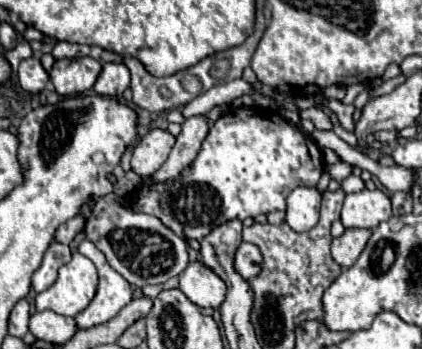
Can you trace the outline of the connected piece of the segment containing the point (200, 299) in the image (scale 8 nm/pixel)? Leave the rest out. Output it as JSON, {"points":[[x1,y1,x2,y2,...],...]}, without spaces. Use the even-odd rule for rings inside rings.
{"points":[[194,261,180,275,180,291,198,307,218,309,226,297,226,283,202,261]]}

